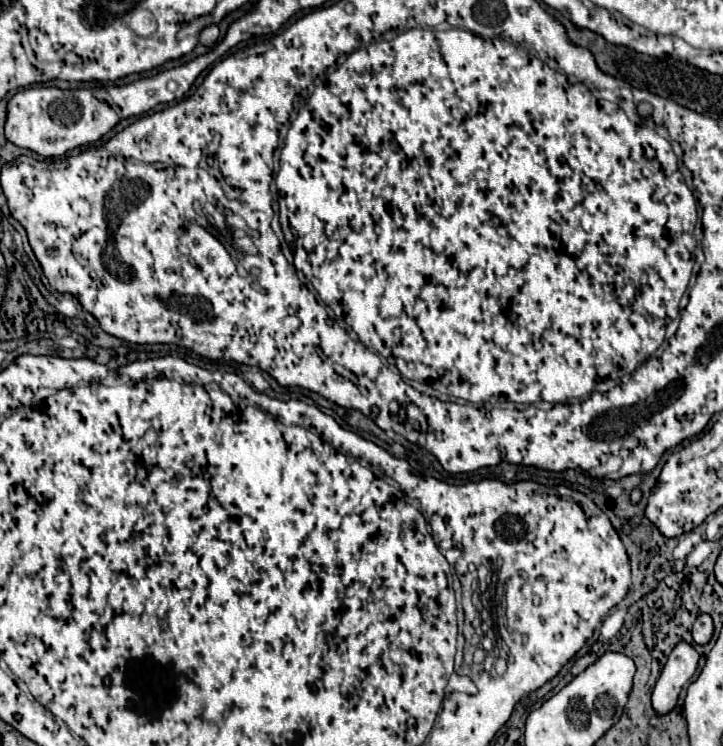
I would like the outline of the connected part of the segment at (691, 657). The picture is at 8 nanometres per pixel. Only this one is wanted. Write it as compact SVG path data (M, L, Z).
M679 643L671 651L653 687L651 701L657 715L667 715L675 709L683 685L687 685L697 671L697 663L699 663L699 653L689 643Z

